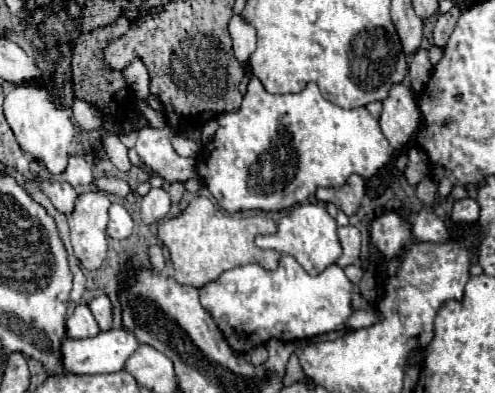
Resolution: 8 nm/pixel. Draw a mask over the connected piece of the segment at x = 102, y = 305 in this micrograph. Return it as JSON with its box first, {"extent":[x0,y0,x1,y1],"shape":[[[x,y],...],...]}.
{"extent":[89,295,111,331],"shape":[[[99,295],[89,303],[89,309],[101,331],[111,329],[111,301],[107,295]]]}

